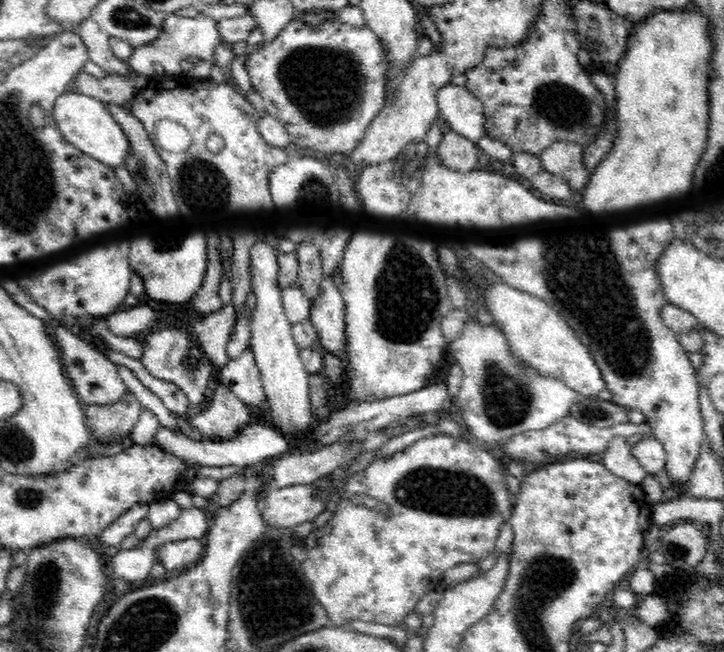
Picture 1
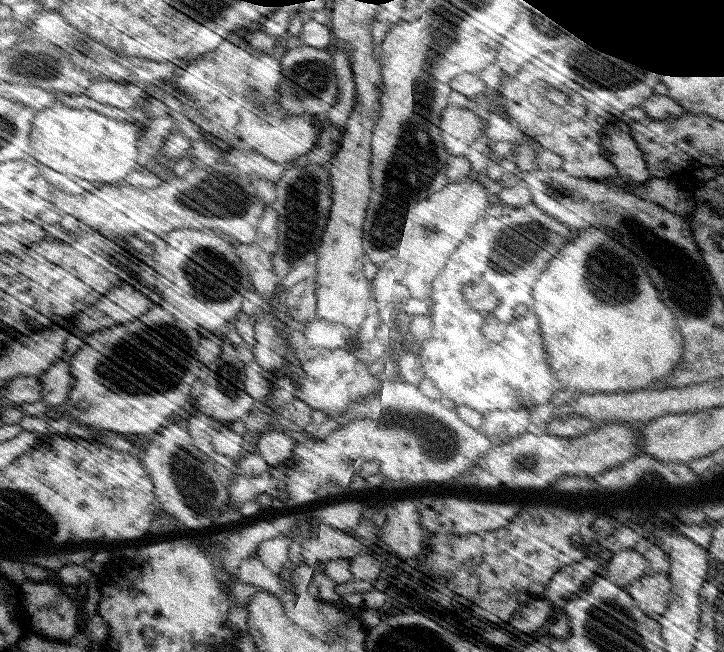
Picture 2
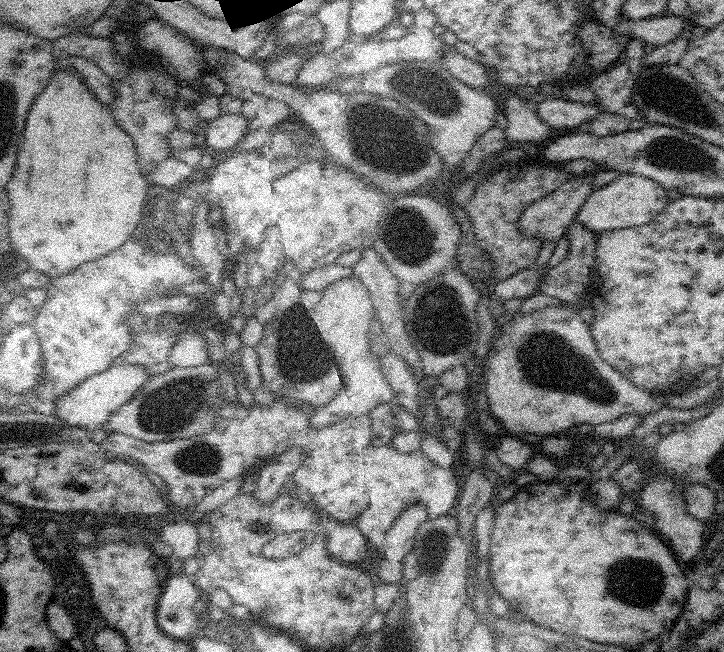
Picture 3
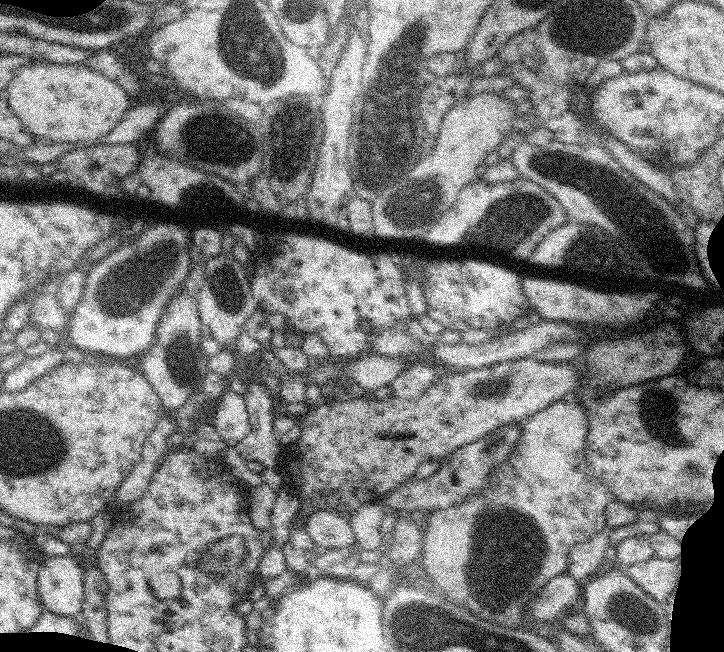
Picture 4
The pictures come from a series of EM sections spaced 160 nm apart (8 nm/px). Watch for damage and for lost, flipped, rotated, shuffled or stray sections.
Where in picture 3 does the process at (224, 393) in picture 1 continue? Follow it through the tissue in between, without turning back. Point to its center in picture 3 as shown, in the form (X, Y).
(347, 464)

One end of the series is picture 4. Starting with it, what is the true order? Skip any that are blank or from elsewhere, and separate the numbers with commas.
4, 2, 3, 1

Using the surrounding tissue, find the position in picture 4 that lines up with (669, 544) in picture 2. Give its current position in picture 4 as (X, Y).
(675, 528)

